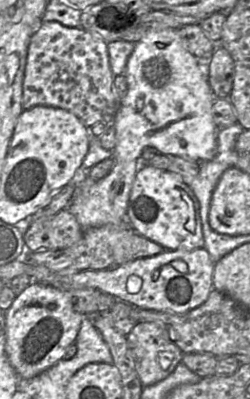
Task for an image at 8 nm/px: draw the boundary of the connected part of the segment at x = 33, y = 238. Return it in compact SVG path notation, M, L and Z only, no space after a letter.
M68 209L29 220L28 226L23 228L24 245L28 252L67 248L78 243L83 236L84 229Z

